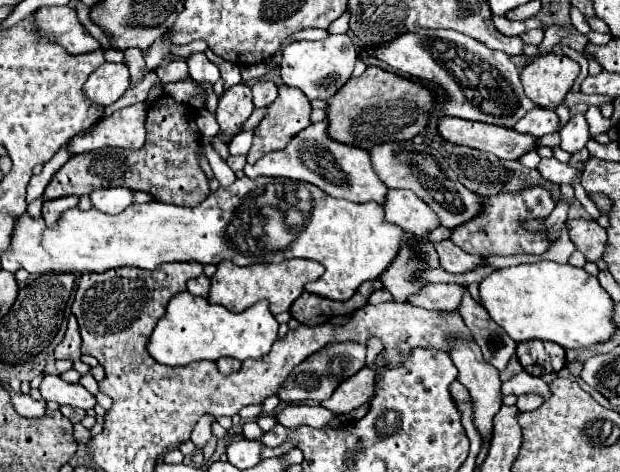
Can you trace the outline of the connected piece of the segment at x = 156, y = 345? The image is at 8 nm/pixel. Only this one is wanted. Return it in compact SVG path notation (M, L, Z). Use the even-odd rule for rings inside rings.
M185 291L169 301L165 317L157 323L149 337L147 349L157 363L171 367L189 365L203 359L217 361L221 357L233 357L239 361L261 359L269 355L269 349L277 339L277 329L279 323L269 311L269 301L257 301L253 307L241 313L233 313Z

